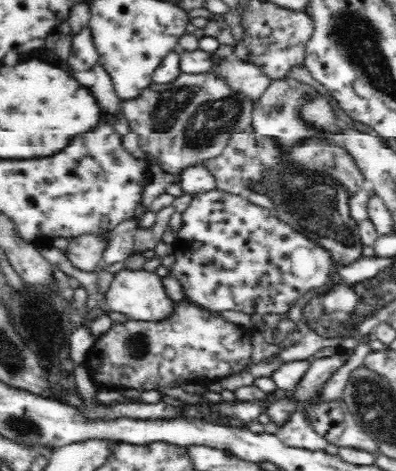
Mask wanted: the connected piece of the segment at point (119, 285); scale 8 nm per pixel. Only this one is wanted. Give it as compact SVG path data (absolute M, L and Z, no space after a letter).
M121 269L114 274L114 279L110 282L110 288L106 290L106 308L111 312L122 312L128 318L137 321L148 321L166 318L170 311L170 302L173 300L166 295L161 276L156 272L142 270Z

